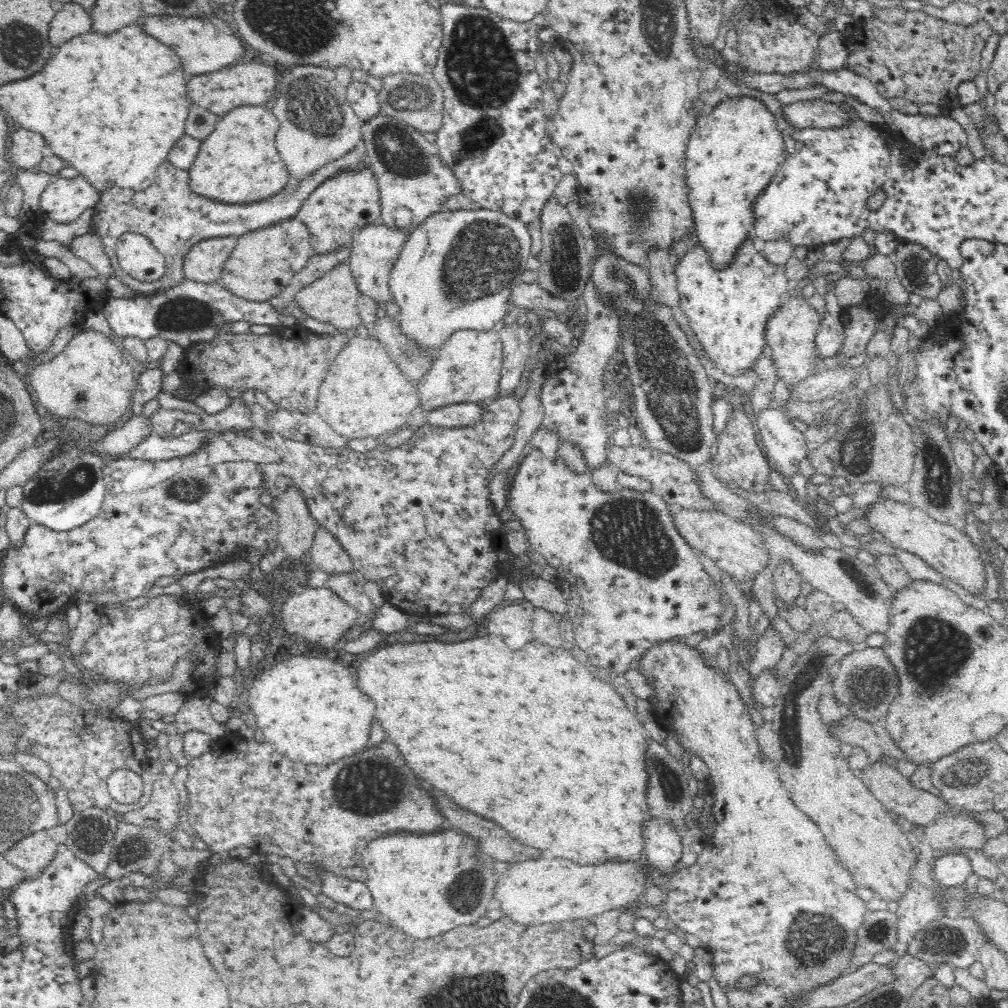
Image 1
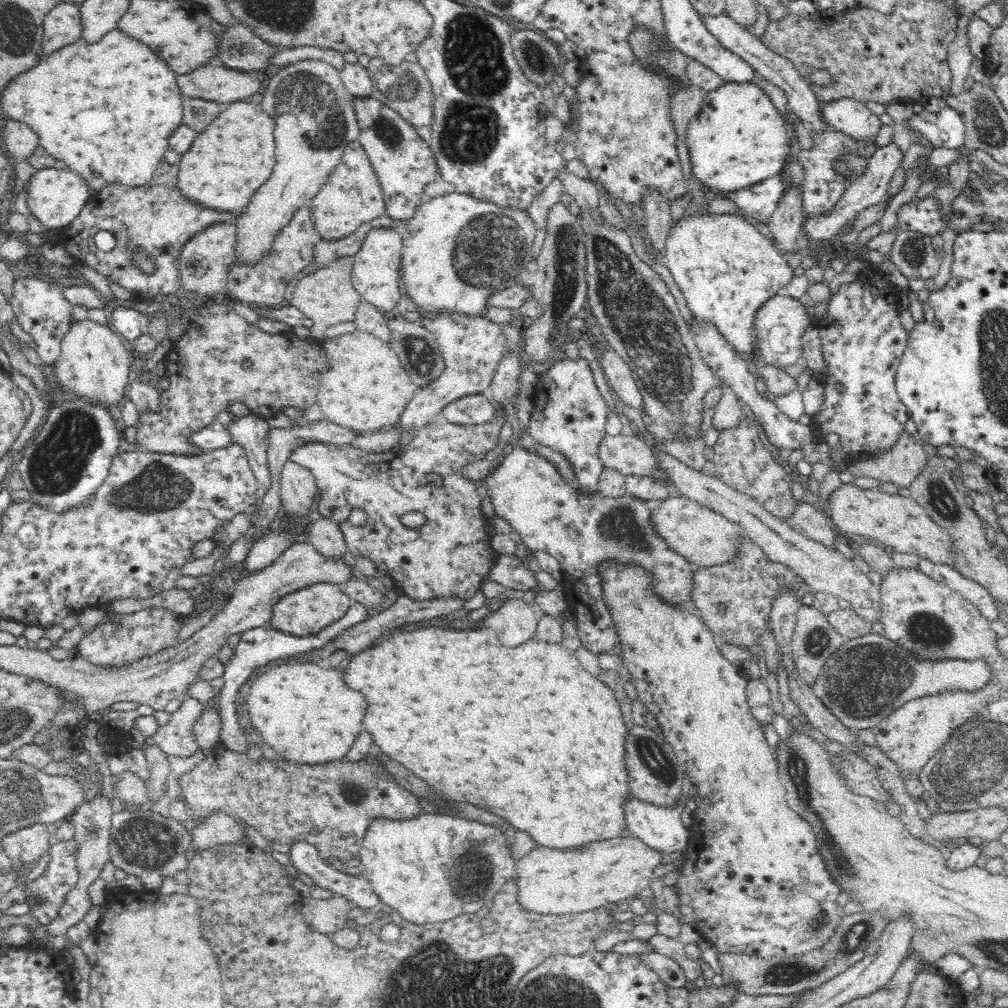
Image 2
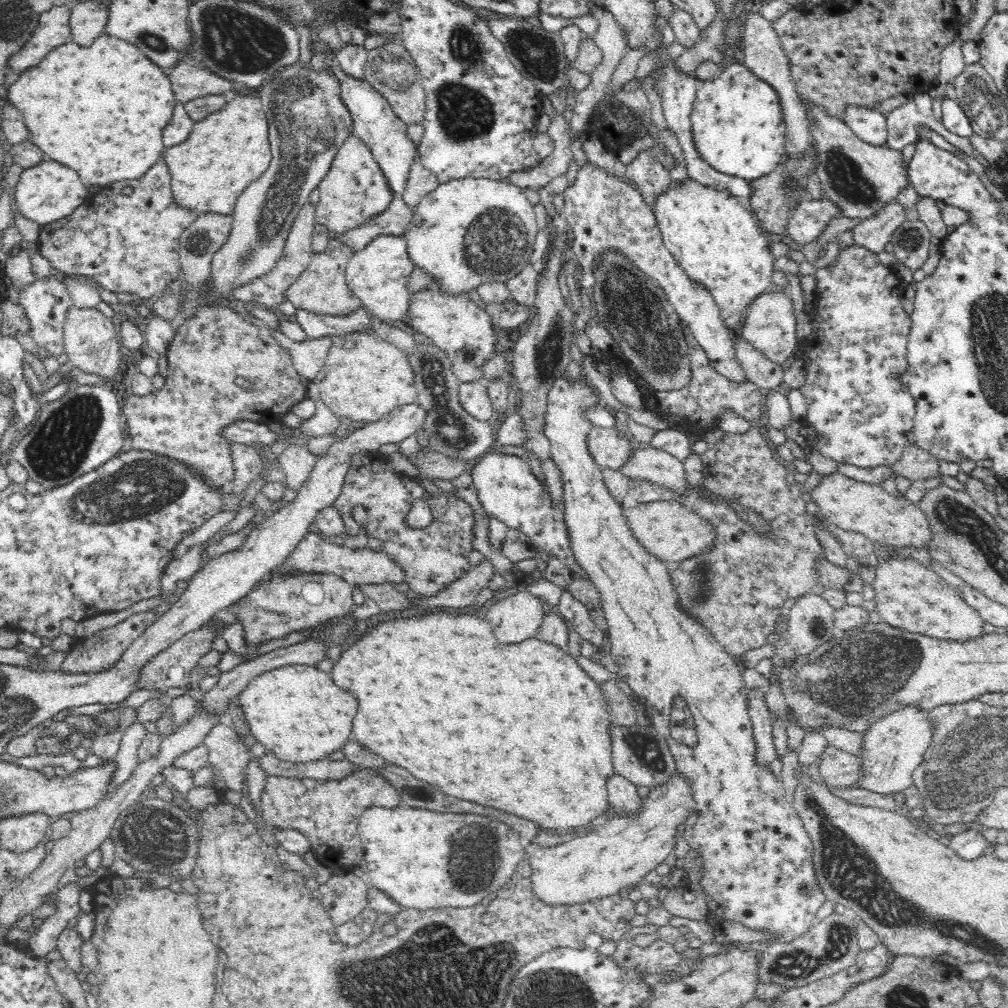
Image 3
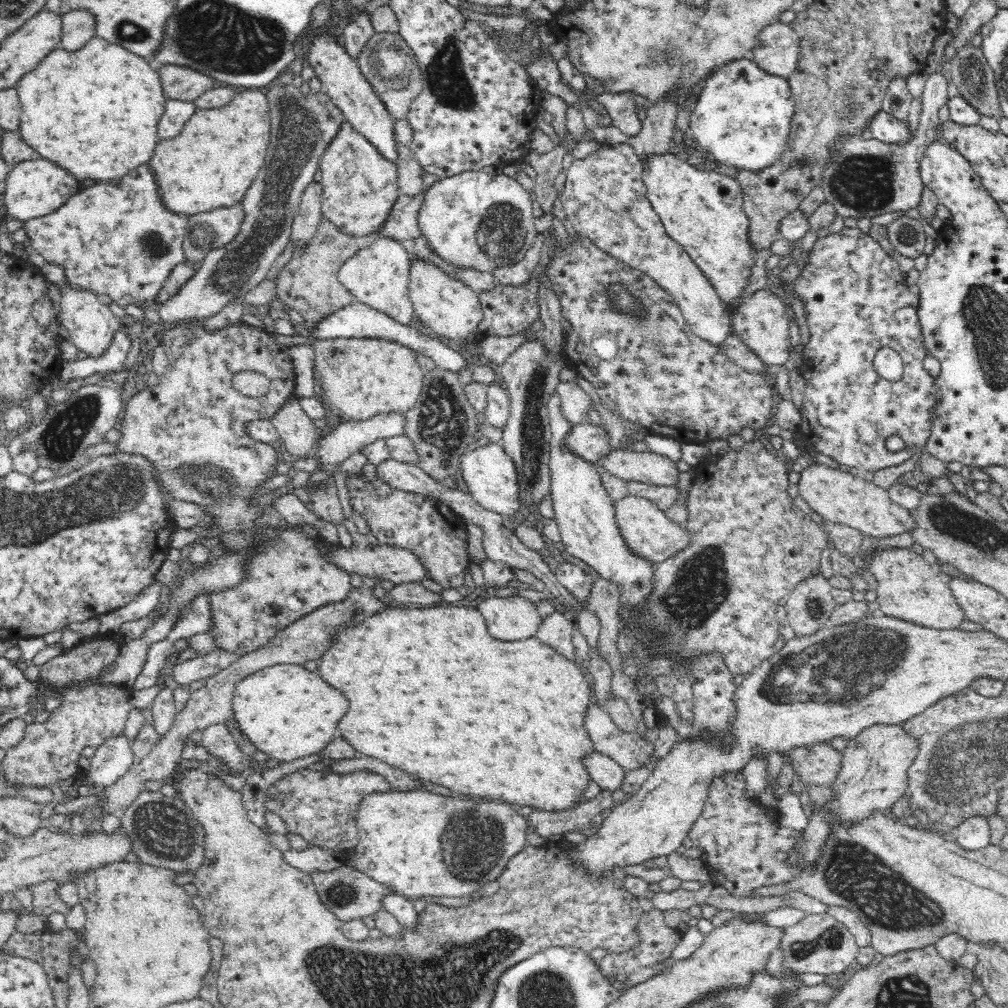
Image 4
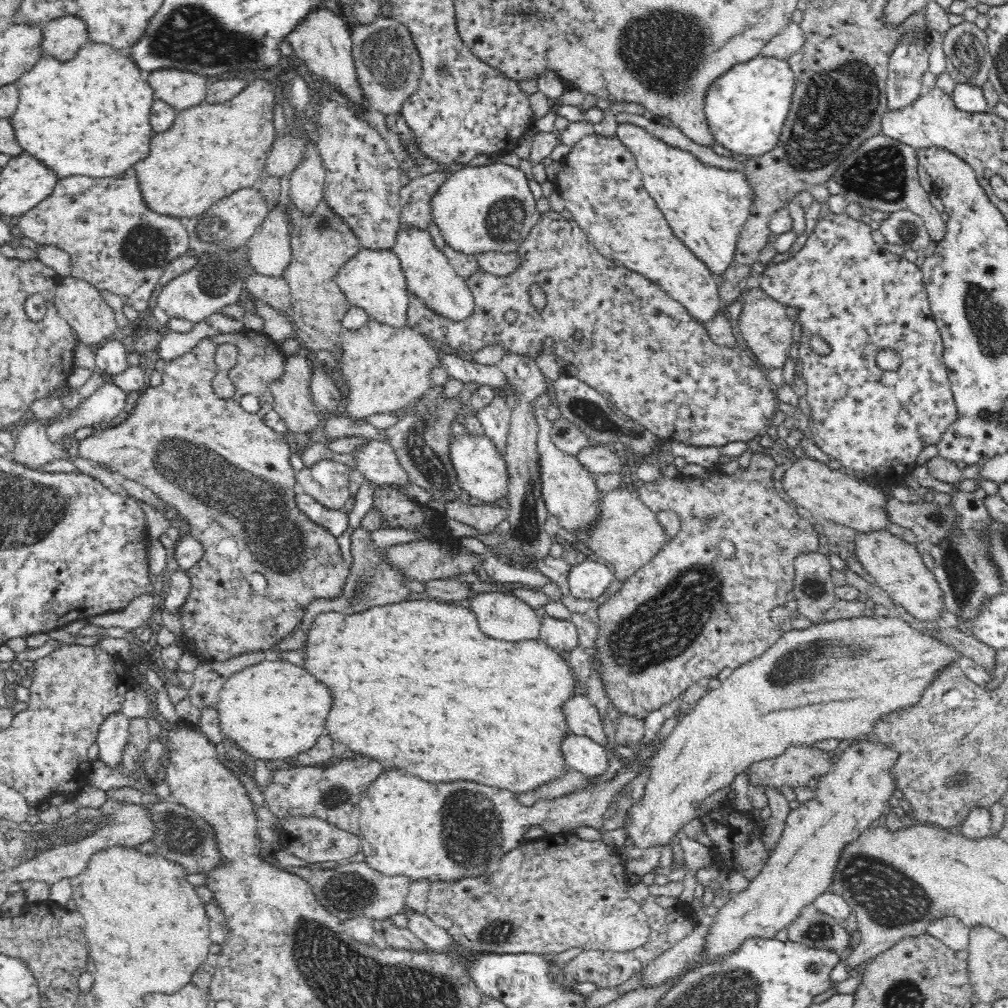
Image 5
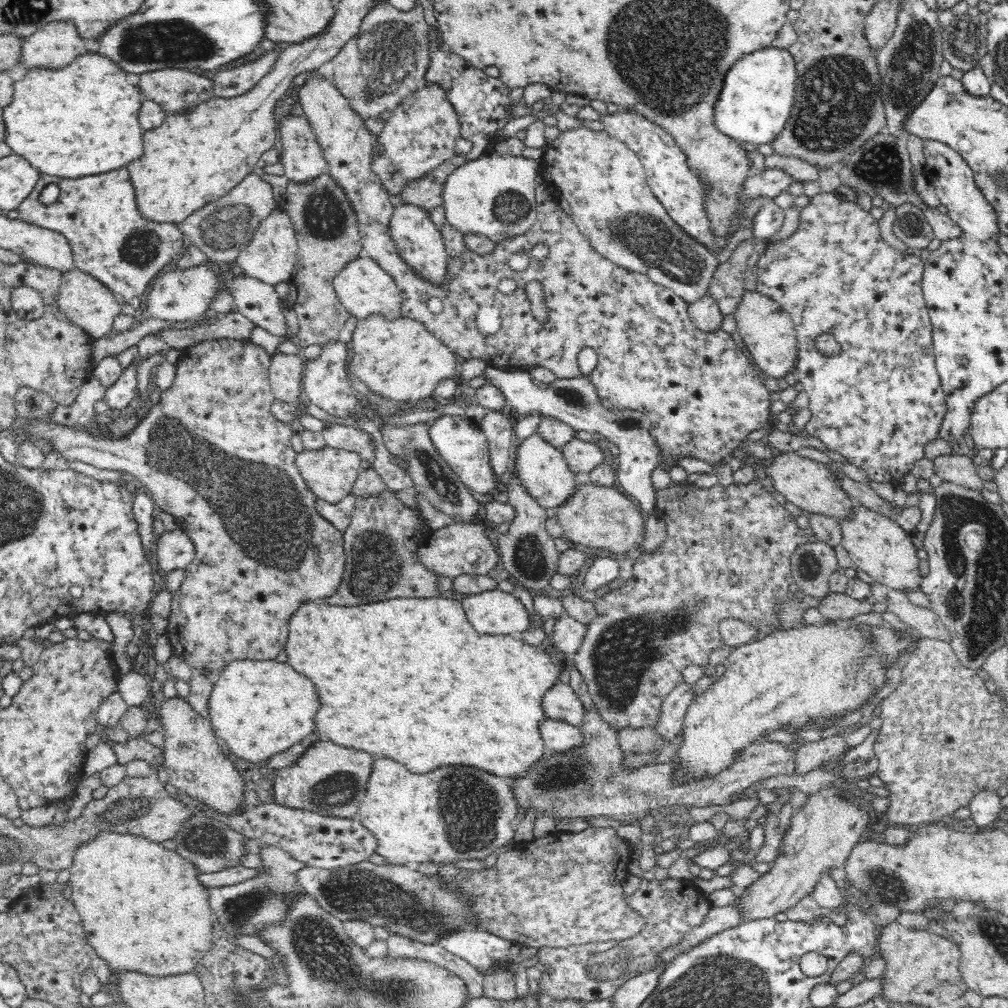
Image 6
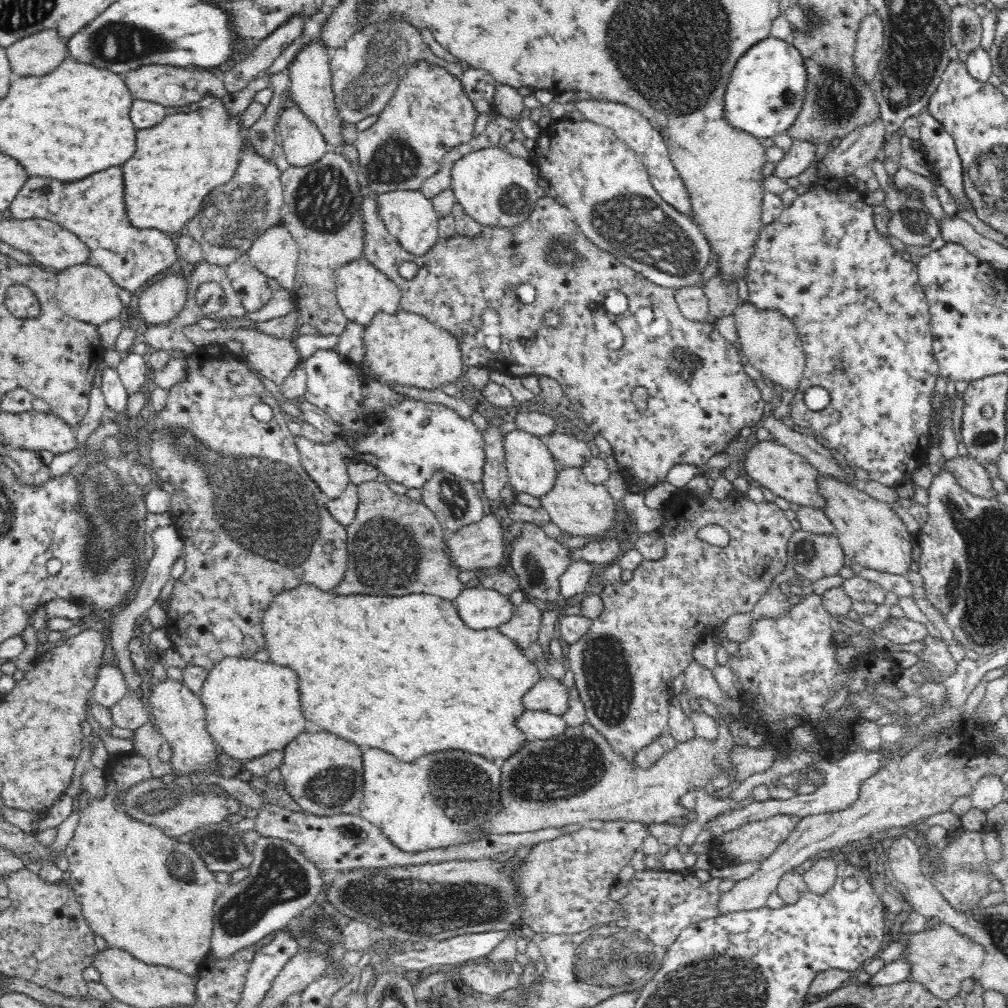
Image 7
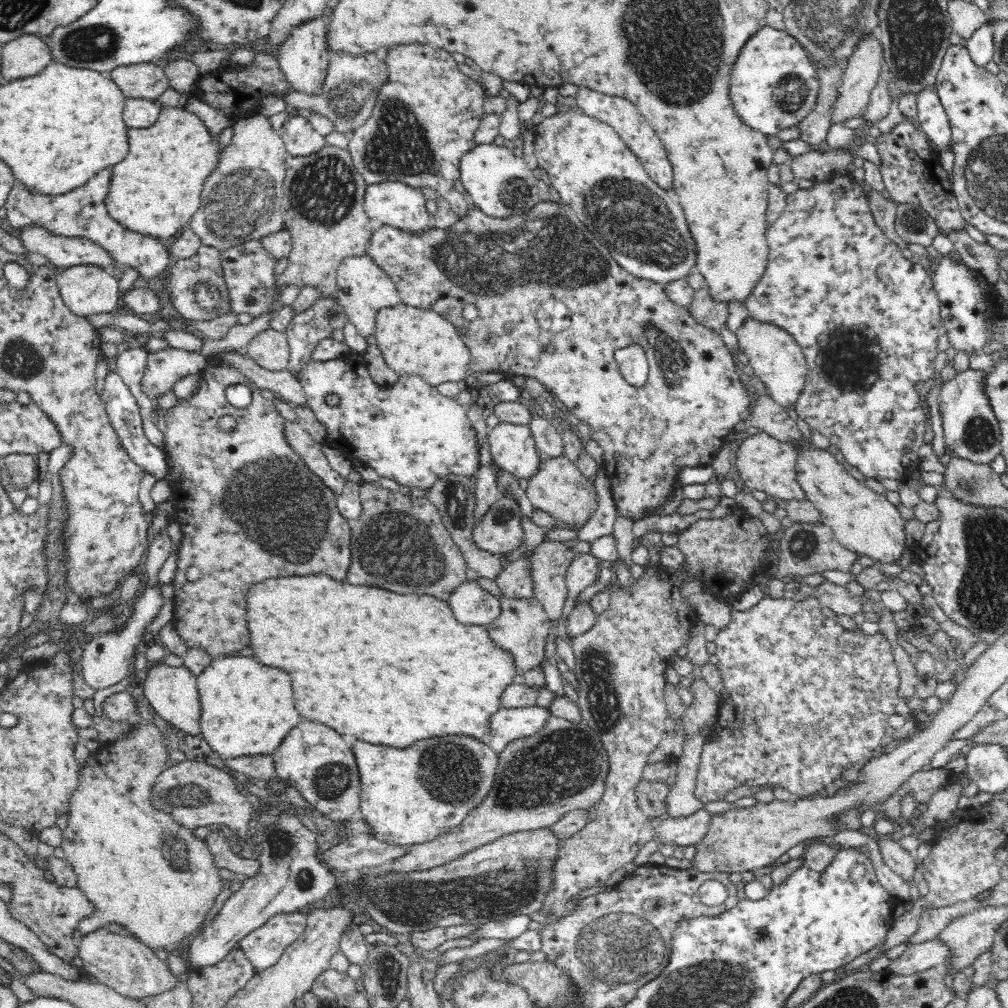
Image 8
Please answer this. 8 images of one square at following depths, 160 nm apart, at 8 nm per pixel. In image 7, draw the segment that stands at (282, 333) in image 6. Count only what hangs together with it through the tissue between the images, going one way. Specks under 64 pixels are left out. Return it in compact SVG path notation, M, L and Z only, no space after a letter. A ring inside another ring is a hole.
M246 252L236 262L229 263L226 269L230 284L240 297L245 312L256 312L268 304L274 290L268 285L266 275L252 265Z

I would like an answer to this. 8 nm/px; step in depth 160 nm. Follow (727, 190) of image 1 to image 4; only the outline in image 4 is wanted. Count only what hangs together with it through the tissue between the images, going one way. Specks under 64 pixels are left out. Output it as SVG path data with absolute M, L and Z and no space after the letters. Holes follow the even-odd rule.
M745 57L726 62L705 81L691 109L689 135L716 163L758 173L782 156L792 114L789 82L767 74Z

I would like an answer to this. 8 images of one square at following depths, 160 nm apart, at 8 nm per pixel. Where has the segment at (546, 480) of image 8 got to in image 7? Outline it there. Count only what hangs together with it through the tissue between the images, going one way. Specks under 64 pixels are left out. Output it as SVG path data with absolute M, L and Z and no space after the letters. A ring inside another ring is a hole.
M566 468L557 474L556 486L548 496L544 496L540 502L548 511L549 518L564 533L570 536L584 536L598 540L615 534L628 526L618 522L617 501L610 496L607 486L590 483L586 475L578 468Z

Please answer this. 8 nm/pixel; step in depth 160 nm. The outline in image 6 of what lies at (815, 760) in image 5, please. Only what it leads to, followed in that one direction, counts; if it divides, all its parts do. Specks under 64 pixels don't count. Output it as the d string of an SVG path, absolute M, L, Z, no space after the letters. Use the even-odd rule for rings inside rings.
M593 708L588 710L584 717L585 723L581 726L583 744L565 753L546 752L529 771L526 776L512 780L512 790L522 813L524 808L533 806L536 810L544 812L544 815L560 818L576 818L576 816L608 816L612 820L633 820L637 822L646 816L647 810L655 811L672 804L682 804L688 807L701 807L710 804L730 804L731 797L744 793L750 786L768 778L780 775L794 775L797 763L797 750L789 749L788 745L774 740L764 740L754 745L748 745L747 749L737 758L737 761L722 773L714 777L700 779L687 785L674 785L674 761L670 764L650 764L635 771L622 771L622 756L624 751L618 747L617 731L601 717L600 711Z

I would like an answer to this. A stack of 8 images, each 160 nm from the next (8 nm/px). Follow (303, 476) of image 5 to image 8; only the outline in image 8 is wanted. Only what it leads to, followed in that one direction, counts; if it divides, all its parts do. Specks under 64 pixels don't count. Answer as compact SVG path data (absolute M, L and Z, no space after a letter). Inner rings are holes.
M286 421L284 433L286 433L286 441L289 446L302 458L306 467L312 470L324 482L324 485L332 490L334 495L340 495L346 485L345 479L330 467L328 458L322 451L322 445L315 442L312 436L296 421Z

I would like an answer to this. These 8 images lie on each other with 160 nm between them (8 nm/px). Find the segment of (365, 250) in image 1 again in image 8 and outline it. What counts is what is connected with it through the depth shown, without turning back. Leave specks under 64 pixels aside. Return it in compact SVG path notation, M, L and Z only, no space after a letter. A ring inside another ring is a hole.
M368 254L345 258L337 270L337 298L344 307L346 320L358 329L364 338L372 338L375 331L376 313L380 309L392 308L401 303L399 290L388 276Z

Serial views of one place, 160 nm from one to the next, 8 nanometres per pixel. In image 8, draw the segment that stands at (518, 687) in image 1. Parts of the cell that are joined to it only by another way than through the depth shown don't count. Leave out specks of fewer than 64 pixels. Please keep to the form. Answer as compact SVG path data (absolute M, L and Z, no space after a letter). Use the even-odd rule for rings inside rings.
M326 574L314 576L296 576L296 578L269 578L267 581L251 586L247 598L247 619L254 649L253 658L266 666L276 666L288 670L294 684L296 710L314 722L333 728L338 734L350 734L357 740L373 745L390 746L396 749L407 749L416 740L440 736L468 736L488 743L491 733L490 717L502 707L502 693L507 686L520 682L515 660L512 654L500 648L491 638L485 626L463 625L456 620L448 601L423 594L398 594L370 586L352 586L334 582Z

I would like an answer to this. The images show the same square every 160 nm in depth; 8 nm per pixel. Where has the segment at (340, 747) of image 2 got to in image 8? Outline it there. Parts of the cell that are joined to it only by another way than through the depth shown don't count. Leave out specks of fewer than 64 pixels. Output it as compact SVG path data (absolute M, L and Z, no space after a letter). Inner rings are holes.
M230 655L211 659L197 676L204 740L226 758L272 754L300 722L294 708L290 676L252 657Z

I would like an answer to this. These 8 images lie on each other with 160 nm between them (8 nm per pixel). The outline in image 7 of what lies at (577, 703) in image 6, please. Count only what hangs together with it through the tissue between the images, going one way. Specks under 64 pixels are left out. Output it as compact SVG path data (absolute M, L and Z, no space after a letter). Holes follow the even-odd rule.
M547 676L526 692L524 707L562 716L570 708L569 698L569 688L564 682Z

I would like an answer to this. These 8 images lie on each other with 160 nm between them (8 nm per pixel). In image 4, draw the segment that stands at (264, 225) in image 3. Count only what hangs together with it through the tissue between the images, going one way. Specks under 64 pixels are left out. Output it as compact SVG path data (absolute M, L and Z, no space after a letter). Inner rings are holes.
M277 81L268 86L270 88L263 91L266 92L272 118L272 142L264 168L242 200L244 220L240 224L240 232L227 245L209 250L197 266L195 275L176 296L159 306L160 326L212 316L234 299L244 298L251 288L267 277L272 264L289 243L292 223L298 214L304 189L314 180L324 151L345 121L344 113L323 90L316 93L307 86L279 84Z

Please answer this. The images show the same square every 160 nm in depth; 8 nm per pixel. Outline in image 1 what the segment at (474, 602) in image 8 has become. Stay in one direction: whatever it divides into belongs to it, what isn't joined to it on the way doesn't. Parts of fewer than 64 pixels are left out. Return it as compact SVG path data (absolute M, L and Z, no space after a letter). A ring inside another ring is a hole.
M521 605L504 606L504 610L493 611L486 619L485 627L488 628L488 634L500 634L508 646L524 646L528 642L528 630L532 630L532 614L524 610Z

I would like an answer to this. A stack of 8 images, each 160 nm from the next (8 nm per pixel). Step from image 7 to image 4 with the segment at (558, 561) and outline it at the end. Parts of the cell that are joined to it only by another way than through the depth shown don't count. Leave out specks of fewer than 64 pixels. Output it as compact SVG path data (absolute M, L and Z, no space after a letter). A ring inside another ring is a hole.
M536 338L527 340L520 348L517 348L503 363L498 366L498 375L500 376L500 383L505 387L511 400L511 409L507 424L504 427L504 436L502 440L503 450L506 455L516 465L518 471L518 479L520 479L520 493L522 493L522 503L524 508L521 510L523 522L518 523L514 533L526 545L529 550L540 551L549 546L549 543L541 534L540 521L535 515L532 515L534 508L551 493L552 476L549 470L550 460L550 442L552 434L550 429L550 420L548 413L548 403L551 394L555 392L556 387L560 384L560 373L562 369L569 369L568 348L561 347L560 350L552 351L545 347L545 344Z

